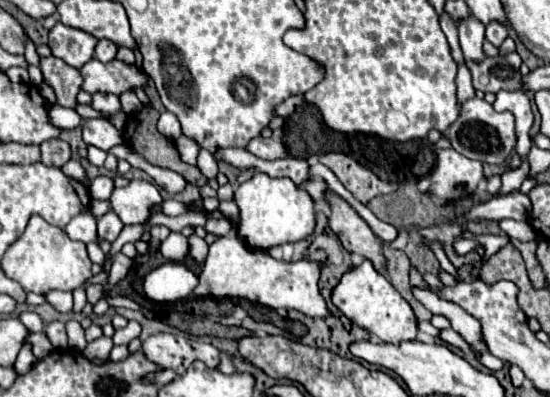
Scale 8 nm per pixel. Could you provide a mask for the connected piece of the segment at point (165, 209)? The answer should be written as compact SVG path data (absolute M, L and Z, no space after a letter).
M170 199L170 201L166 201L164 205L162 205L162 213L164 215L184 215L184 213L188 213L190 211L190 207L194 205L194 201L190 201L190 203L180 203L180 201L174 201L174 199Z

